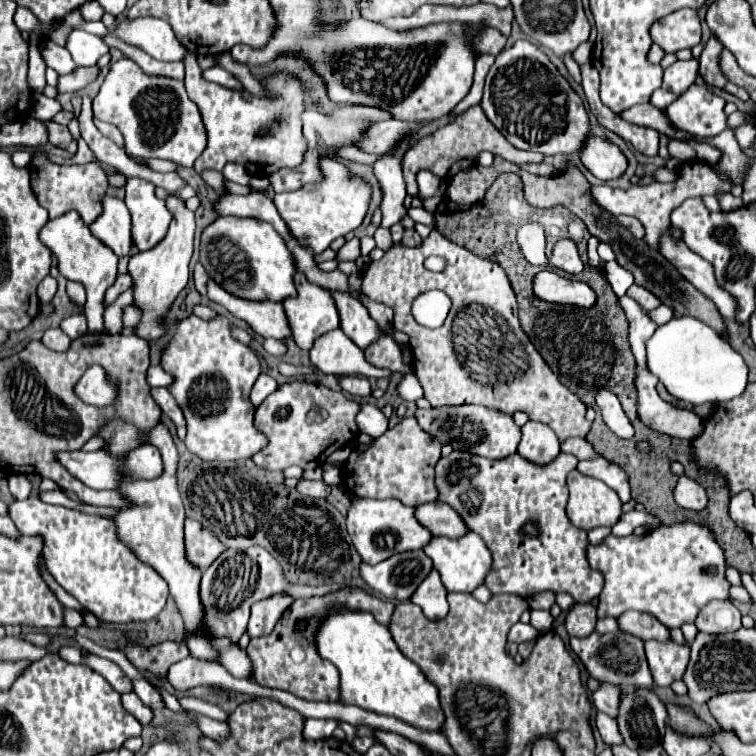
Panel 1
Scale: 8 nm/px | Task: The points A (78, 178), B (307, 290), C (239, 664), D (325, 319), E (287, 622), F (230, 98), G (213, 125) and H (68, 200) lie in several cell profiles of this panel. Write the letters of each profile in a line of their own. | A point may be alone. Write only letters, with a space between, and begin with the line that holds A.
A H
B D
C
E
F G

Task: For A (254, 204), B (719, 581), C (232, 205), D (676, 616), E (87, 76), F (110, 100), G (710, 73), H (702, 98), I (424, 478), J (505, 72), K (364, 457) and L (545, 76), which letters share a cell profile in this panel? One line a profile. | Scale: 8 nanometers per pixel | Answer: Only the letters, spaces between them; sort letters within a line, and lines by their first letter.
A C
B D
E
F
G
H
I K
J L

